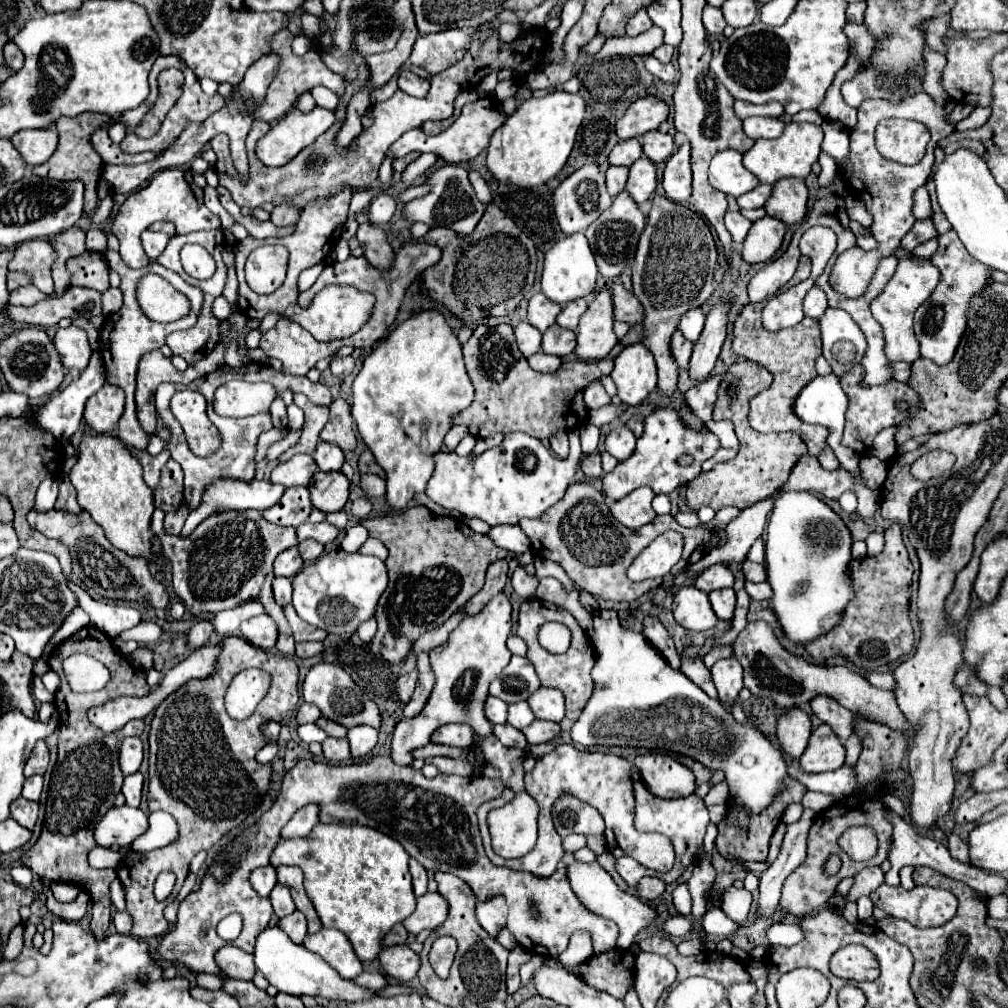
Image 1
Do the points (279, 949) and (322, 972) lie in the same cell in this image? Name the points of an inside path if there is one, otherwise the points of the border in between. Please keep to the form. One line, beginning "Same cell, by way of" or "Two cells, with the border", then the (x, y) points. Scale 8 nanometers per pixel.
Same cell, by way of (300, 966)

